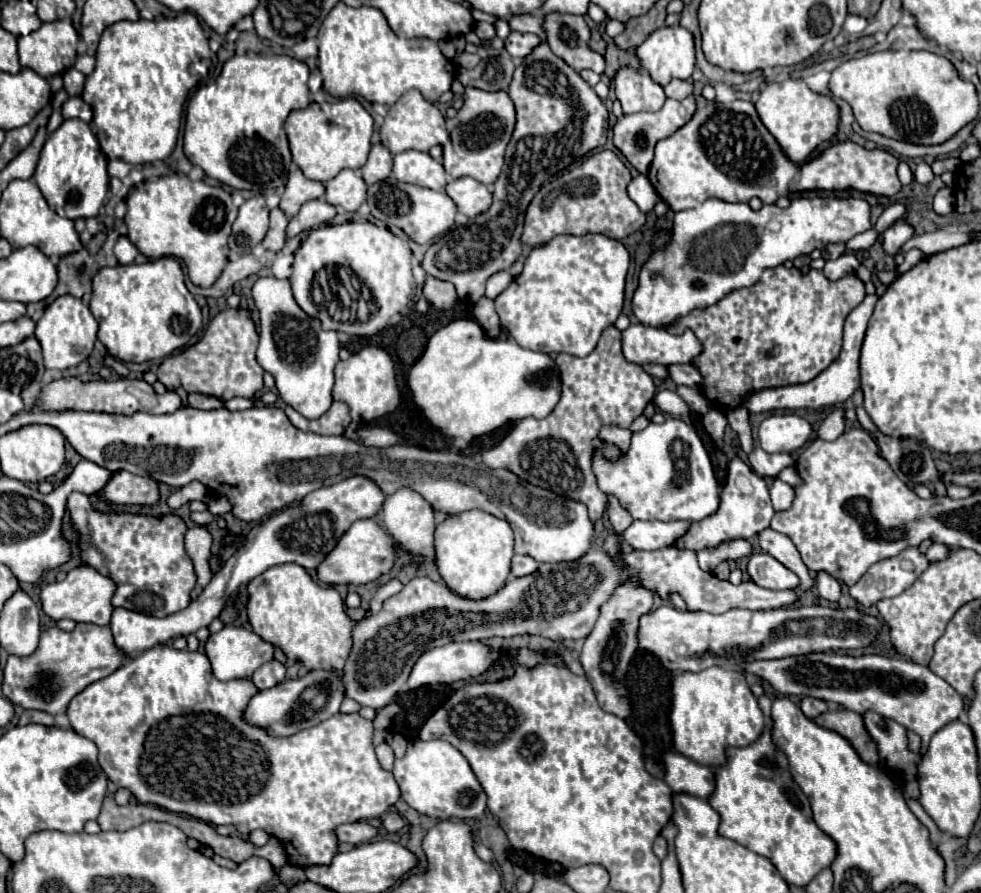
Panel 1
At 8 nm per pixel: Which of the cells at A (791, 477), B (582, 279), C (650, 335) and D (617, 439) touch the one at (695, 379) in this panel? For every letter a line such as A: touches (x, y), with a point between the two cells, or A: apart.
A: apart
B: apart
C: touches (678, 362)
D: apart

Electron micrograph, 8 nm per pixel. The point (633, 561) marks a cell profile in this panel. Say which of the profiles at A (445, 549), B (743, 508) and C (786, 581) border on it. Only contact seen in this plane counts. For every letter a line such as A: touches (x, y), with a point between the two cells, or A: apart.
A: touches (470, 598)
B: touches (684, 548)
C: touches (783, 566)

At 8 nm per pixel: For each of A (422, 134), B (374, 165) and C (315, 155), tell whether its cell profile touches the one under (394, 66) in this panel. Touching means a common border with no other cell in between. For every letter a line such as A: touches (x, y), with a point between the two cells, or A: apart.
A: touches (419, 92)
B: apart
C: touches (344, 97)

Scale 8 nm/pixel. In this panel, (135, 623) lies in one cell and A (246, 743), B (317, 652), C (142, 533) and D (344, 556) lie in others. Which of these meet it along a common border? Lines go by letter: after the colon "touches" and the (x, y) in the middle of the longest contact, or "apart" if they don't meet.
A: touches (145, 649)
B: touches (274, 566)
C: touches (150, 614)
D: touches (339, 539)

